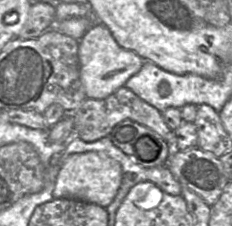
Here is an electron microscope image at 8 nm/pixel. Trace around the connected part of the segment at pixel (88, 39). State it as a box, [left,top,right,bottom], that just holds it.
[79,22,145,100]

